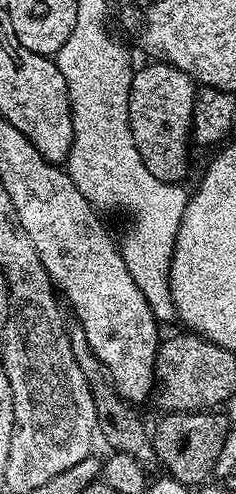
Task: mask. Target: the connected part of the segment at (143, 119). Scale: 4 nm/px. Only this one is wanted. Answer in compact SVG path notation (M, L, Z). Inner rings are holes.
M150 61L147 64L147 67L139 66L135 70L134 80L130 86L128 113L132 137L152 177L165 183L181 184L186 170L190 167L190 122L194 116L196 84L190 76L170 63Z

